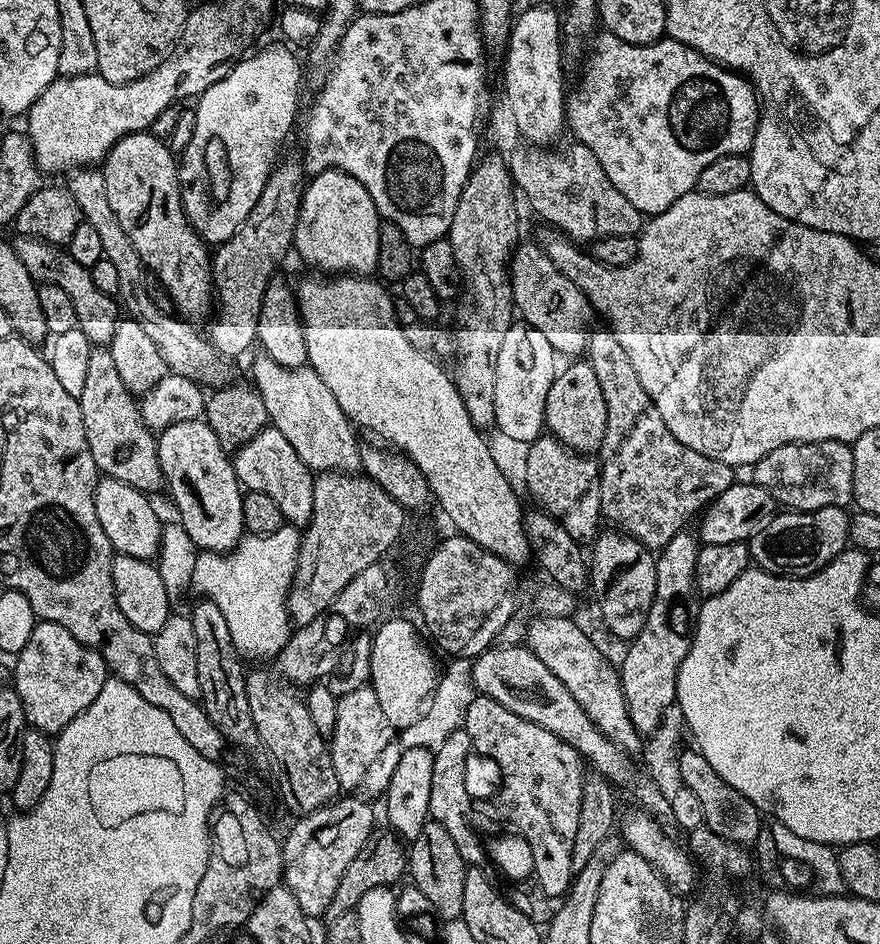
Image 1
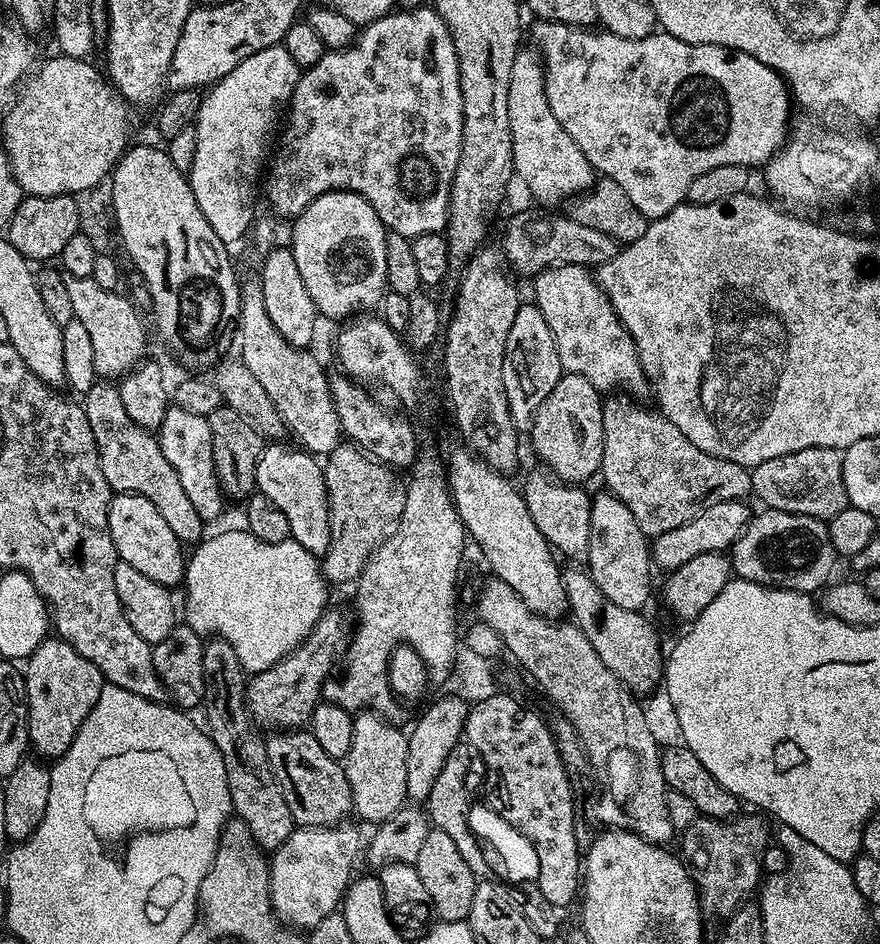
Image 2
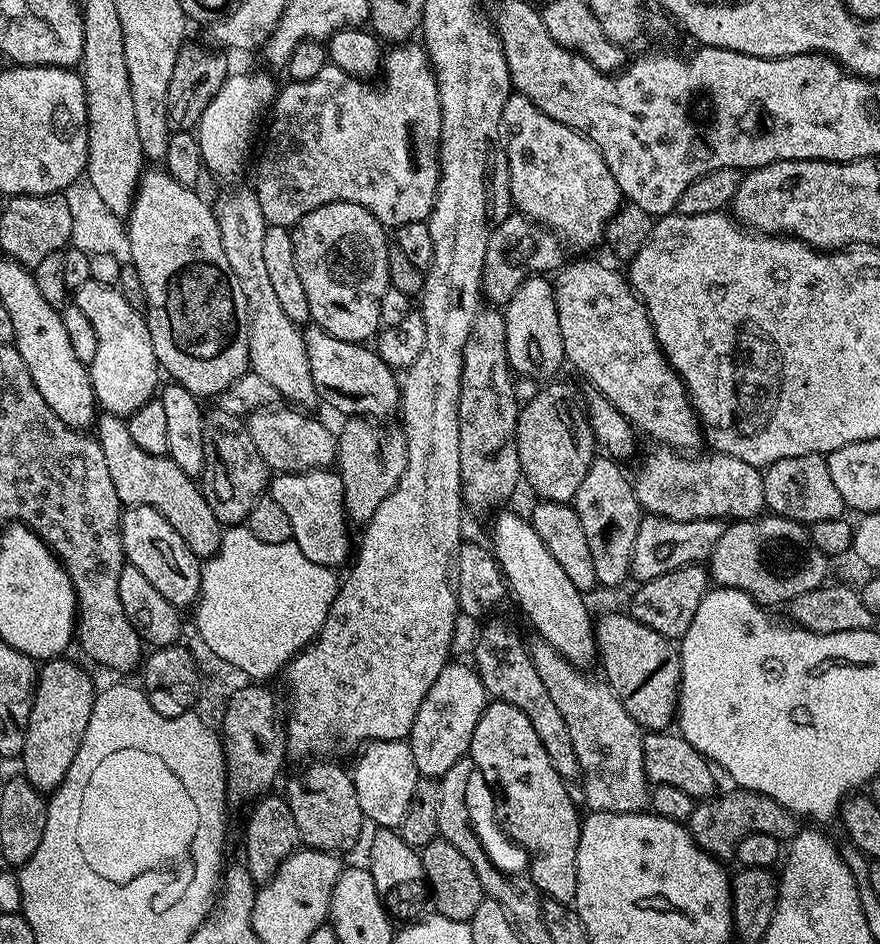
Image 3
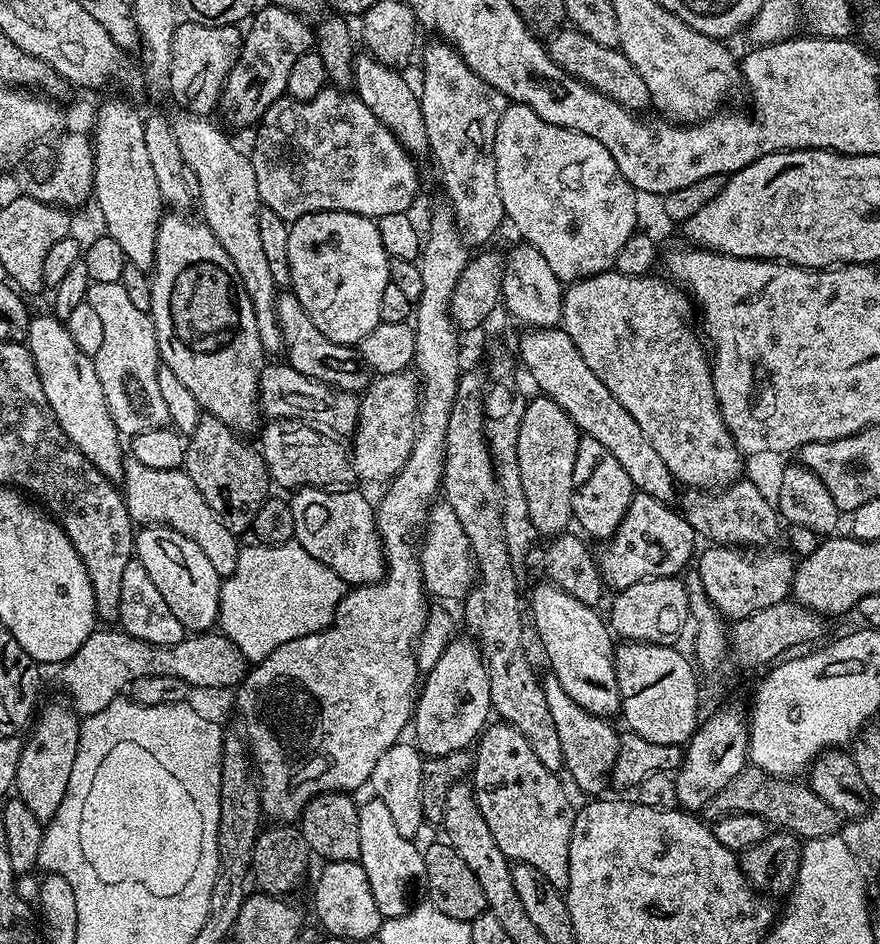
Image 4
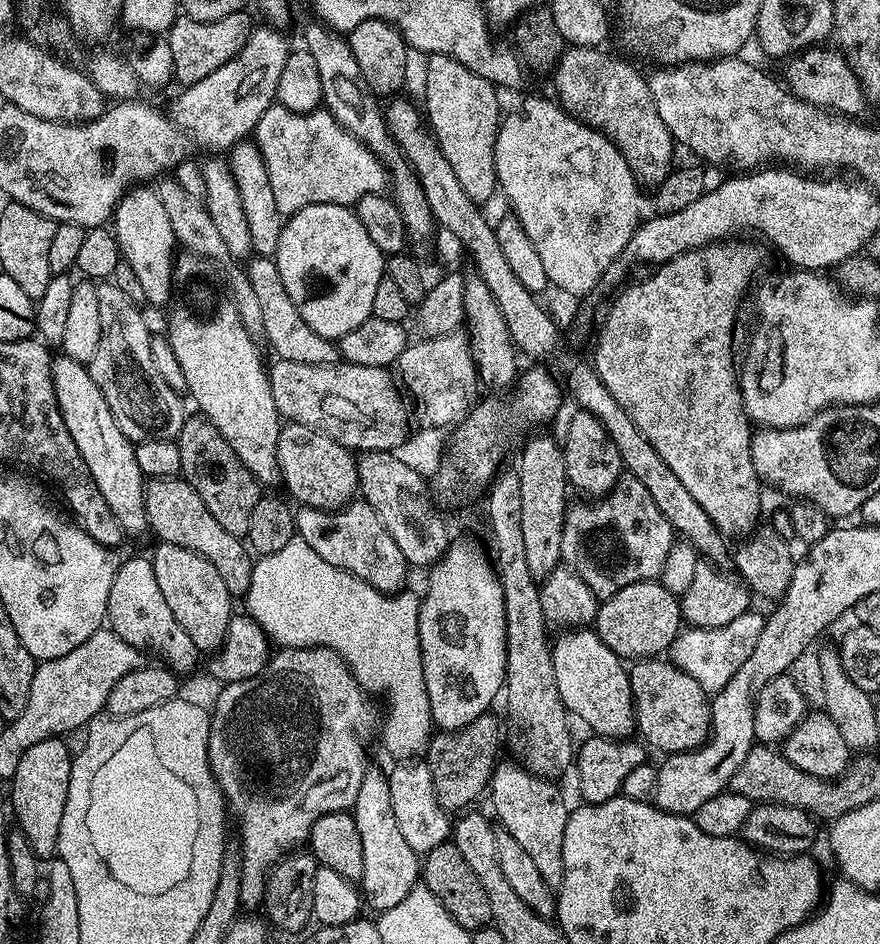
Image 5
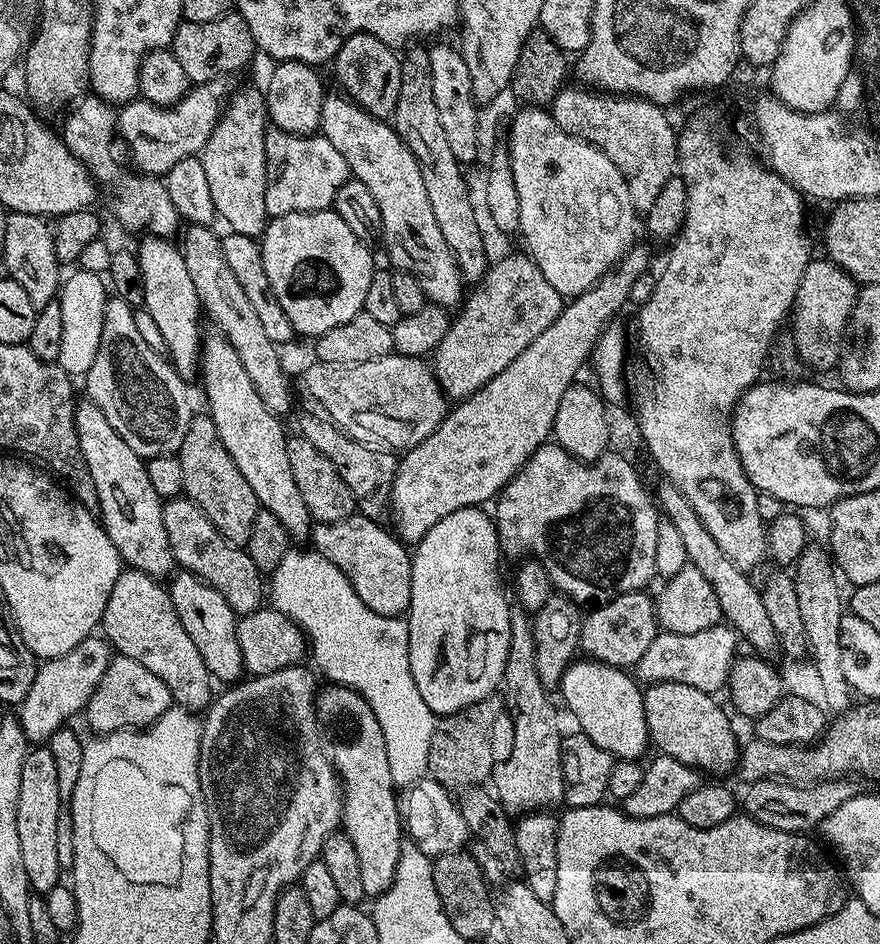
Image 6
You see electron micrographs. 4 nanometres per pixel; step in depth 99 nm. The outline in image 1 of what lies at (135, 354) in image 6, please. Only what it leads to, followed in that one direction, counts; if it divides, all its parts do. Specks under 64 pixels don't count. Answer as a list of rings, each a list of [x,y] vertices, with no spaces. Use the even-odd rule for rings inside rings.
[[[20,238],[17,241],[14,249],[33,280],[57,284],[62,286],[62,290],[66,290],[70,302],[74,302],[74,314],[78,314],[78,331],[86,334],[86,338],[93,346],[111,345],[112,335],[122,319],[122,312],[113,297],[102,294],[102,290],[94,286],[91,271],[78,266],[78,262],[74,262],[74,258],[70,258],[70,254],[63,247],[27,238]]]

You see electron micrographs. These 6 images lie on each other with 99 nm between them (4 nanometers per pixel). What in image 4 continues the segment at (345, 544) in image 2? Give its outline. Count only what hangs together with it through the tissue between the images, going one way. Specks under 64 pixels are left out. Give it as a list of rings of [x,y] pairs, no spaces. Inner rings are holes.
[[[412,370],[377,375],[359,397],[356,431],[350,440],[352,470],[364,480],[391,481],[410,458],[420,414],[422,385]]]

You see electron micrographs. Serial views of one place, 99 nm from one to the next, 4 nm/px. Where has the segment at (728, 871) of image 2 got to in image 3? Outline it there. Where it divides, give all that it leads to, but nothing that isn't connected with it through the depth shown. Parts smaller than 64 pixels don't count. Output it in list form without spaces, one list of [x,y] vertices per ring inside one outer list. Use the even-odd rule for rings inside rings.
[[[731,791],[725,796],[720,794],[715,798],[699,801],[686,821],[688,833],[704,852],[709,852],[711,856],[717,858],[731,857],[735,853],[738,842],[742,842],[742,838],[750,834],[770,834],[775,840],[781,842],[791,841],[796,835],[797,817],[787,812],[778,802],[774,802],[774,798],[761,792]]]

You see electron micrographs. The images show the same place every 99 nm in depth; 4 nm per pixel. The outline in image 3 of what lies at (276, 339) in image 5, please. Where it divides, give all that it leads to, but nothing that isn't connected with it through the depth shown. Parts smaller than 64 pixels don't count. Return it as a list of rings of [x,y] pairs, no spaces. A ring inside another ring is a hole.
[[[321,328],[303,329],[306,358],[310,358],[310,378],[316,387],[317,397],[337,408],[348,418],[371,418],[377,422],[396,416],[400,406],[401,381],[397,373],[371,347],[354,340],[334,338]]]

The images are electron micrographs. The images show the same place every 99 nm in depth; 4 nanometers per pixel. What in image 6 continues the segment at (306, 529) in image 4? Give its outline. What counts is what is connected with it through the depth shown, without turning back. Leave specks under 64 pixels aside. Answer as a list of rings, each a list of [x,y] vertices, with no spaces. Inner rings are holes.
[[[353,514],[352,524],[360,524],[360,528],[333,528],[331,523],[317,523],[310,536],[328,532],[328,536],[324,536],[324,540],[328,540],[328,544],[324,544],[324,552],[332,556],[330,562],[344,572],[358,597],[370,606],[370,610],[383,616],[403,617],[410,606],[412,558],[404,560],[409,549],[389,529],[388,533],[371,519],[375,520],[368,514]],[[340,544],[344,544],[344,548],[340,548]]]

